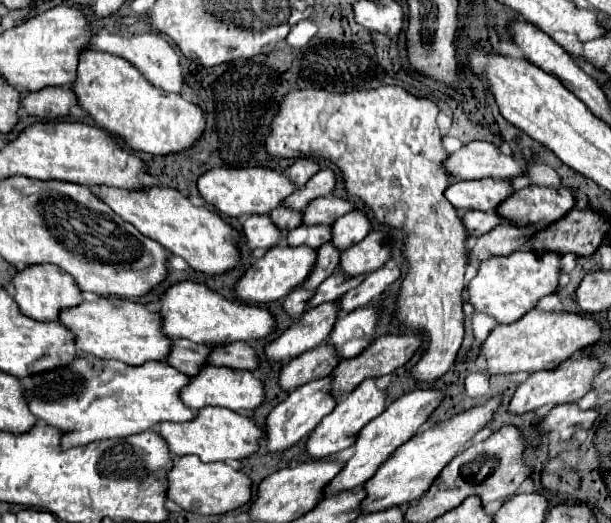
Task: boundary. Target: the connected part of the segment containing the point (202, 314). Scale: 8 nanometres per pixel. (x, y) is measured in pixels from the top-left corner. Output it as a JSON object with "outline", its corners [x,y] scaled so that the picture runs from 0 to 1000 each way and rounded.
{"outline":[[[293,539],[280,547],[260,577],[264,577],[267,631],[283,650],[306,646],[322,658],[362,662],[368,654],[437,646],[453,631],[453,616],[437,589],[424,589],[388,574],[372,574],[362,562],[342,554],[336,543],[322,543],[322,539]]]}

